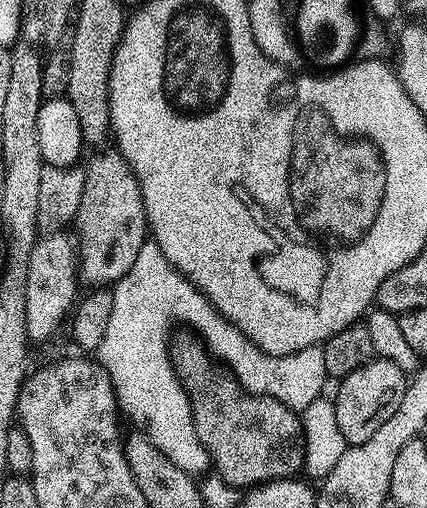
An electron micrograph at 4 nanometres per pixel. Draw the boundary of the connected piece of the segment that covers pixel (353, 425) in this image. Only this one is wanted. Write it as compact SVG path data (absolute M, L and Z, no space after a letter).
M383 359L367 361L362 367L350 371L350 375L339 378L334 396L338 428L349 446L361 445L398 411L402 399L408 390L409 378L403 369Z

